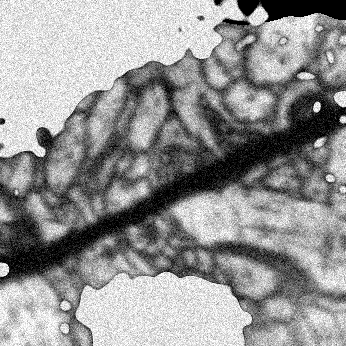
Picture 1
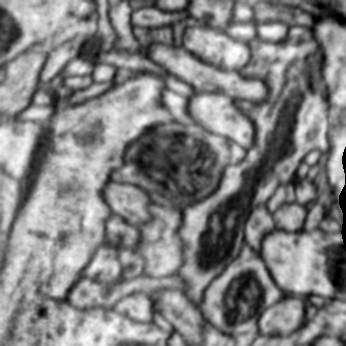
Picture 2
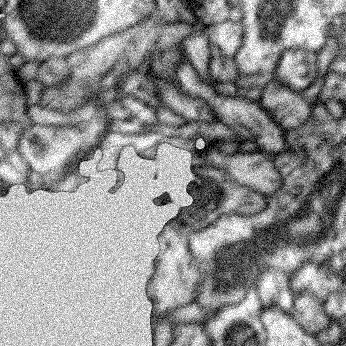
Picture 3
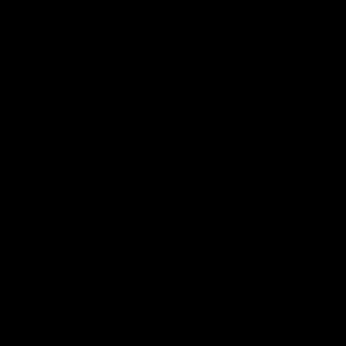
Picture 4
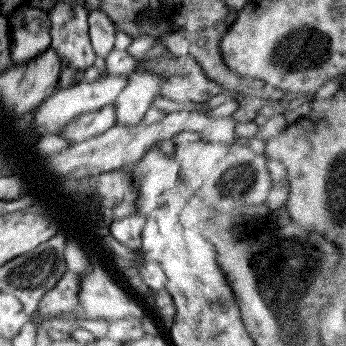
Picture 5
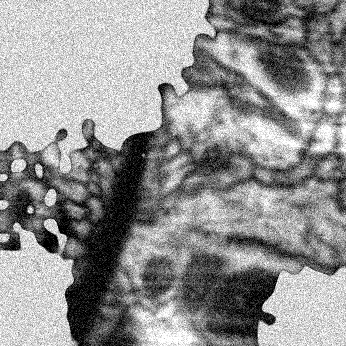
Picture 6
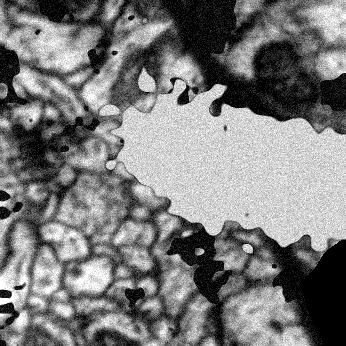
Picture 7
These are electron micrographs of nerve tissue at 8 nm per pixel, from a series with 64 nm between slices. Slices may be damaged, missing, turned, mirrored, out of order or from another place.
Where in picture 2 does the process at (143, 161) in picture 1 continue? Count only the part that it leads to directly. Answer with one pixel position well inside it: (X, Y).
(177, 106)

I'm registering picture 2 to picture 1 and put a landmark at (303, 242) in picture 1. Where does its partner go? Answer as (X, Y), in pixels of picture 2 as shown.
(52, 216)

